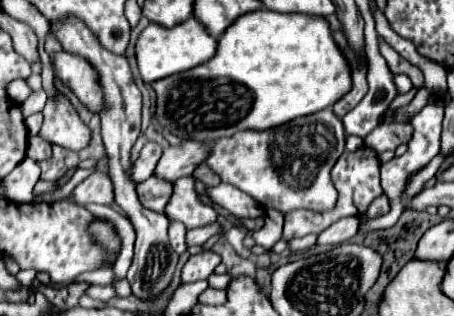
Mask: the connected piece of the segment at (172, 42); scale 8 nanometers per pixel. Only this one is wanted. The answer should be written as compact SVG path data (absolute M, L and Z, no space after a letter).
M193 18L173 26L173 28L163 28L159 24L149 24L137 38L135 44L135 56L137 56L137 66L143 82L153 82L159 78L165 78L169 74L177 74L181 70L189 70L197 66L199 62L207 62L217 48L217 38L209 36L209 32Z

